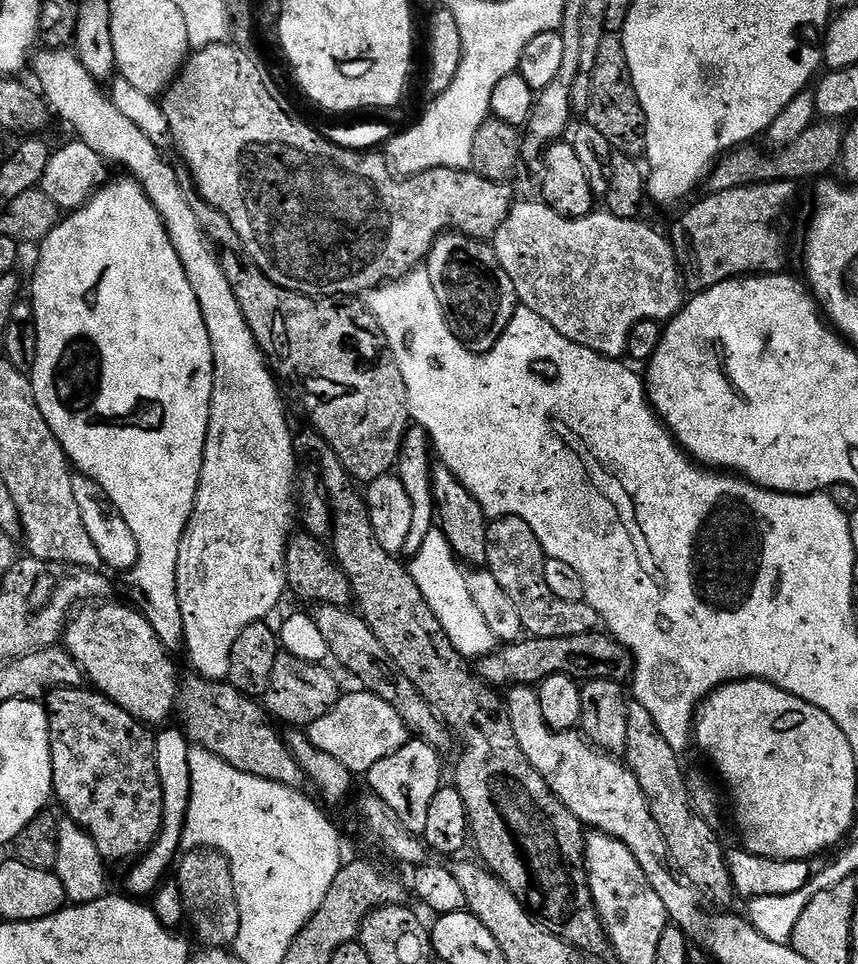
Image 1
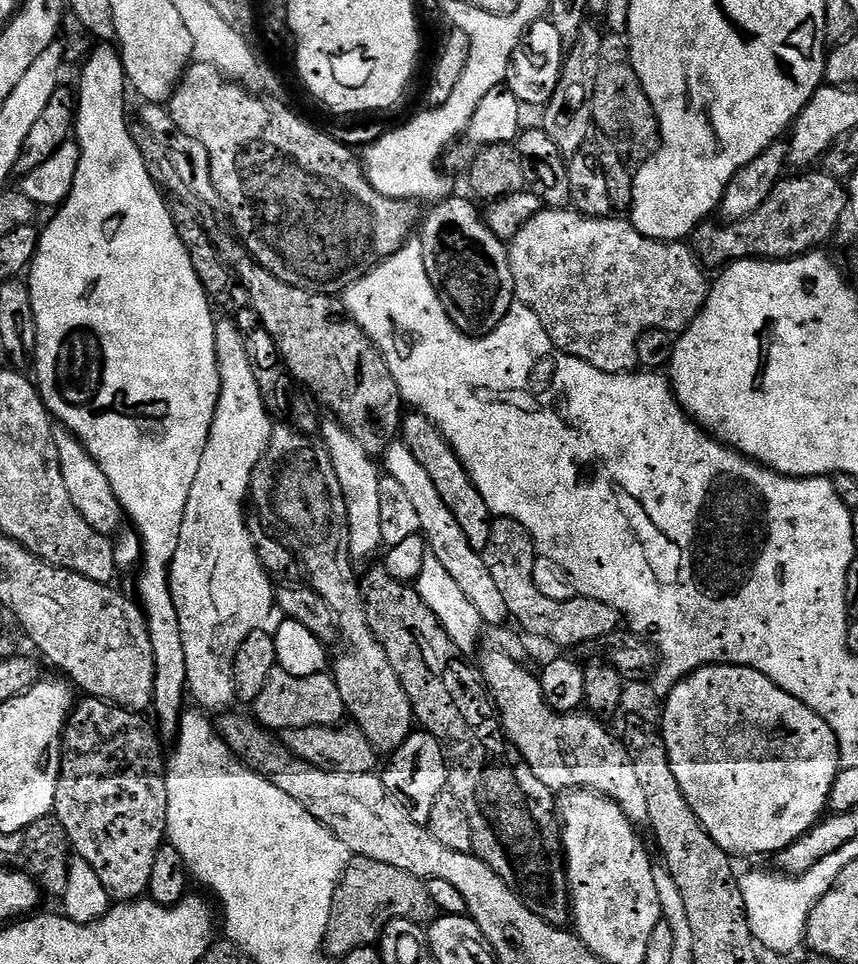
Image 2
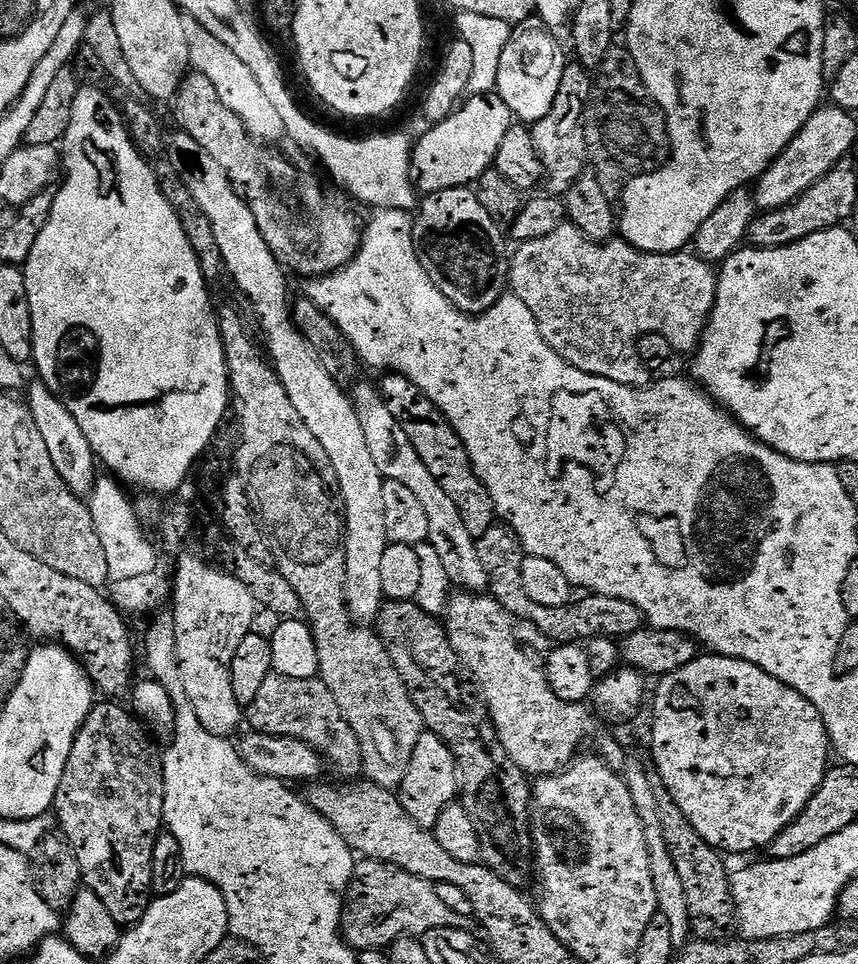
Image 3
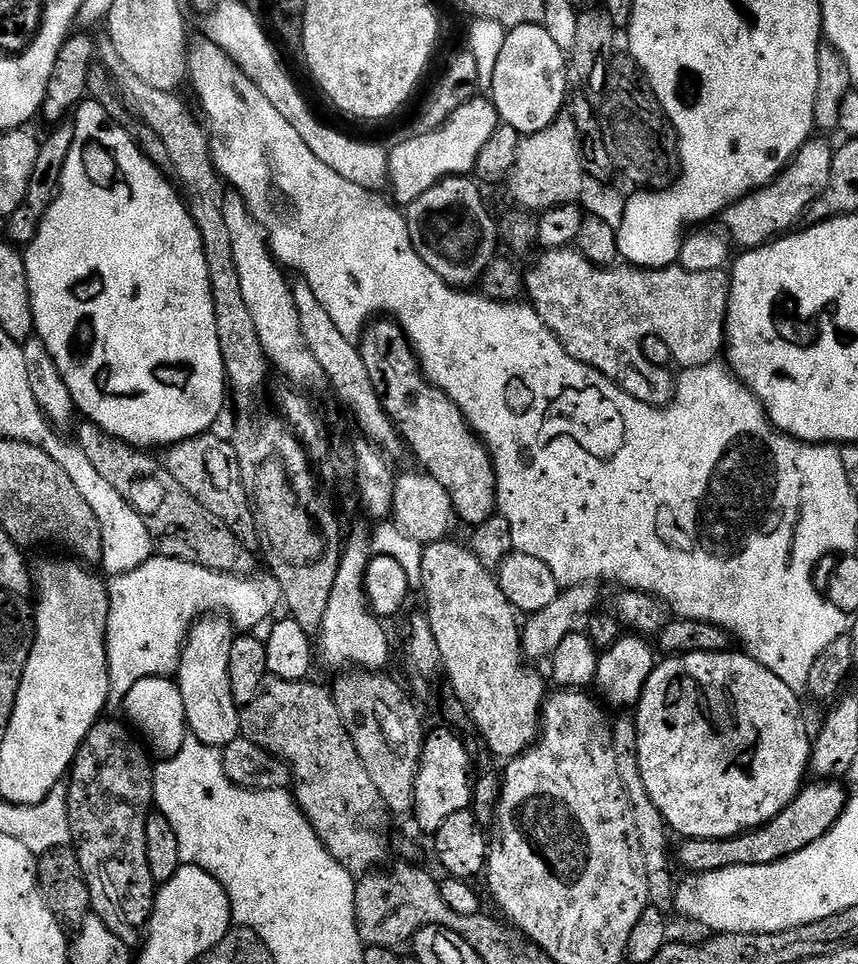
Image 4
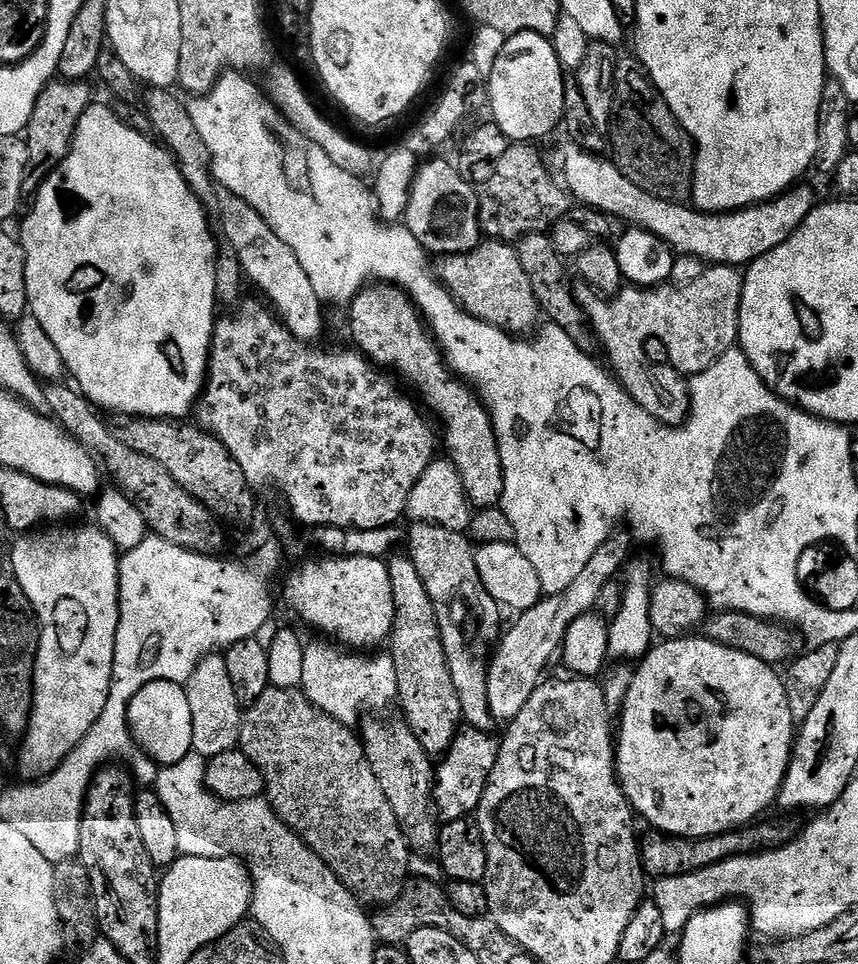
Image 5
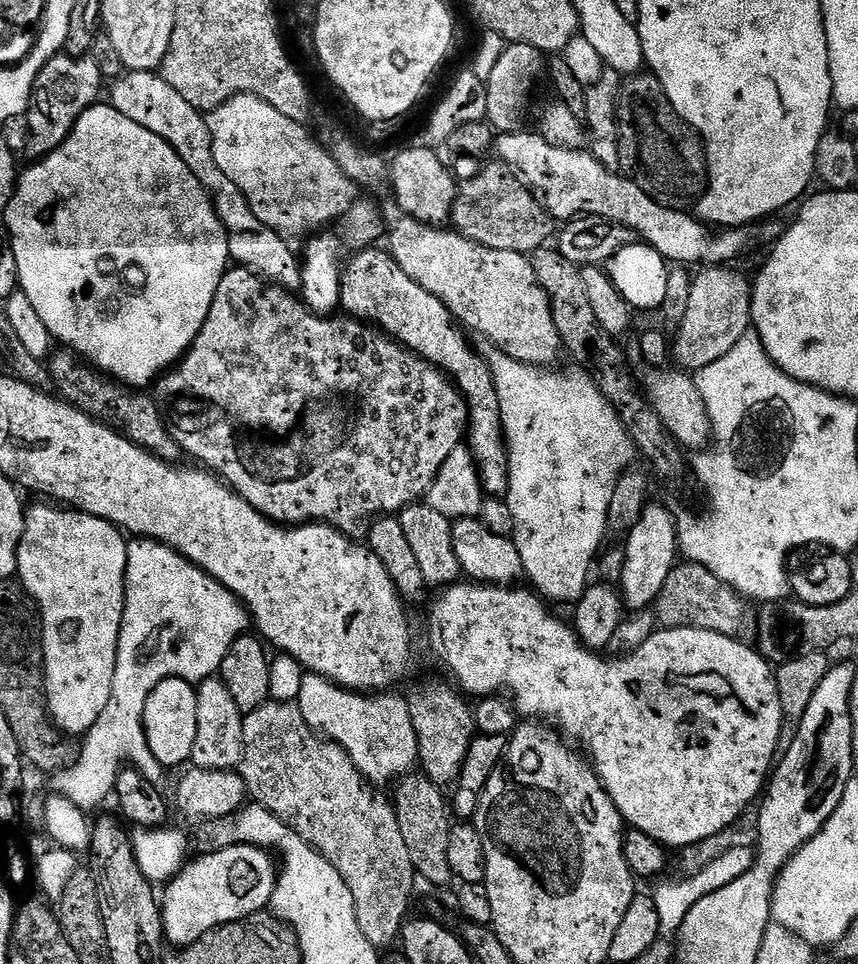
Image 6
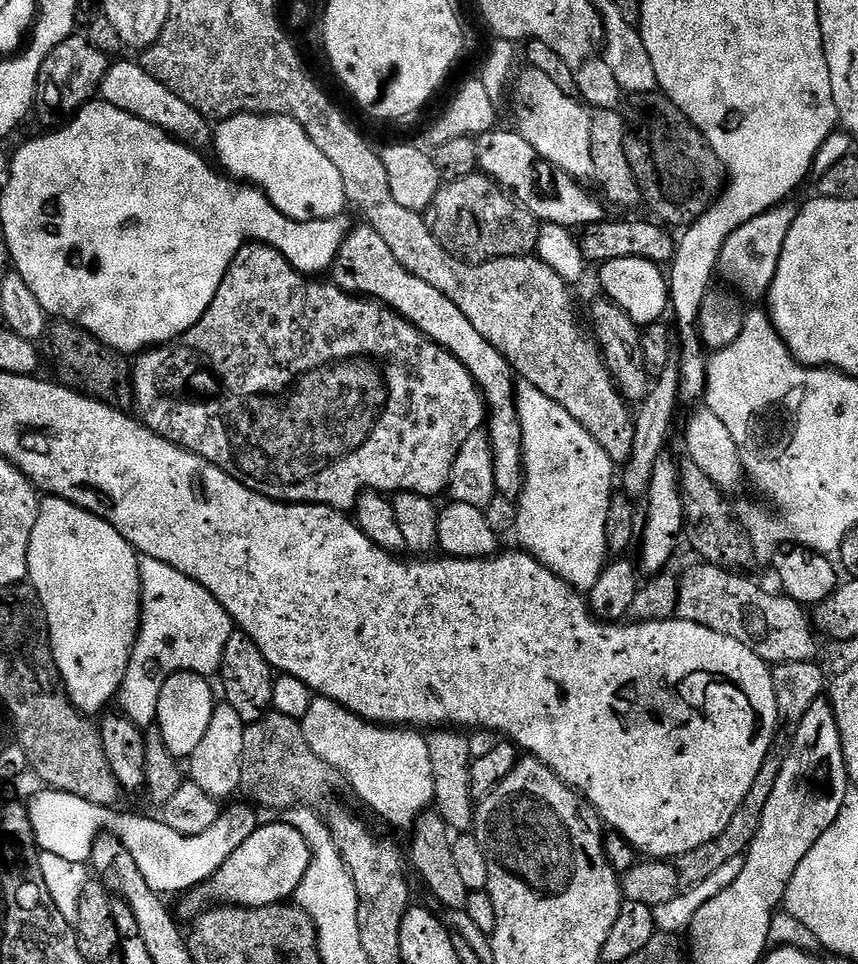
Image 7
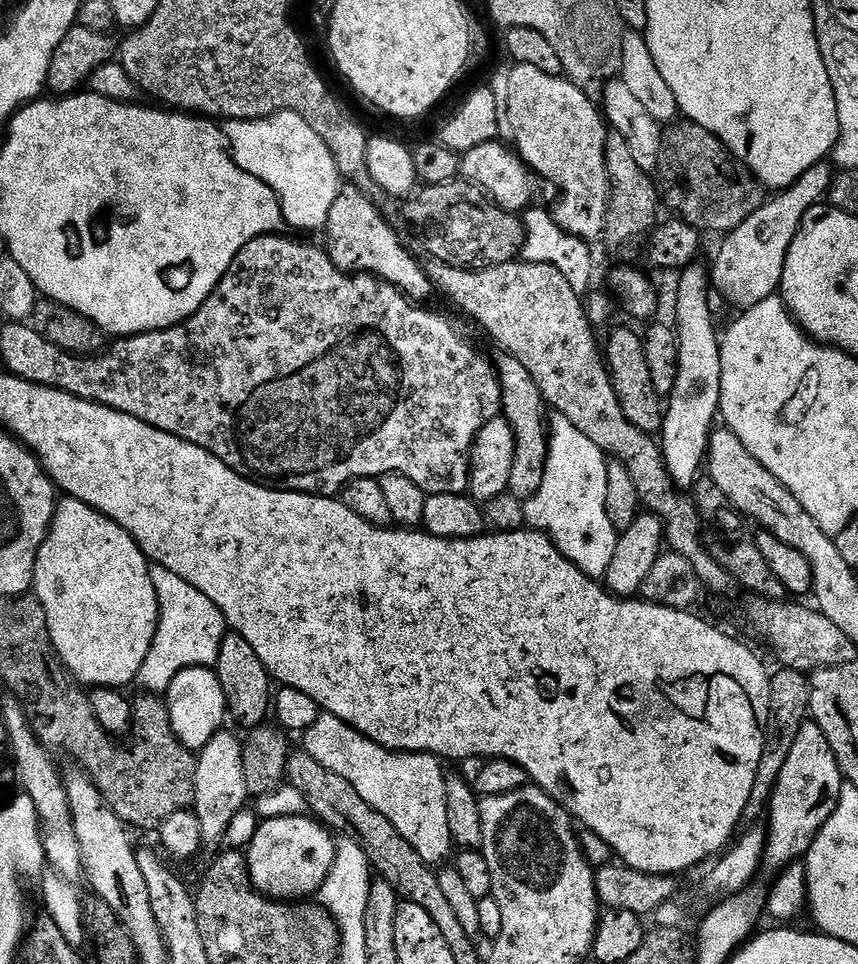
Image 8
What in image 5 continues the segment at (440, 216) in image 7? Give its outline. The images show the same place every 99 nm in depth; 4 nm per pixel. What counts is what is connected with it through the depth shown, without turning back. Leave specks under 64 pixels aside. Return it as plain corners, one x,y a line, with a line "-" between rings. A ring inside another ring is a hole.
509,143
506,154
491,169
492,177
484,184
480,197
480,230
485,237
515,242
535,232
551,233
552,227
566,214
570,196
553,169
544,165
535,143

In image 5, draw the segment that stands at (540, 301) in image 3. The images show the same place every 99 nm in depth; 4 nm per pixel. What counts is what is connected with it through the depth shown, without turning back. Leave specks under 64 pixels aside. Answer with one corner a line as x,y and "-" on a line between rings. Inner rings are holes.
717,264
705,267
704,273
696,282
690,285
669,286
670,288
644,288
645,286
624,286
615,296
609,298
598,292
593,292
587,286
575,289
576,301
582,306
584,315
596,335
599,347
604,348
608,355
606,364
614,373
620,384
650,414
662,424
679,426
688,419
692,410
692,399
688,393
688,380
680,377
672,367
678,371
688,371
695,374
714,366
726,350
737,347
740,334
740,303
742,302
742,290
744,289
744,278
741,269
736,266
-
650,338
659,338
666,342
668,351
668,364
655,364
646,358
644,344

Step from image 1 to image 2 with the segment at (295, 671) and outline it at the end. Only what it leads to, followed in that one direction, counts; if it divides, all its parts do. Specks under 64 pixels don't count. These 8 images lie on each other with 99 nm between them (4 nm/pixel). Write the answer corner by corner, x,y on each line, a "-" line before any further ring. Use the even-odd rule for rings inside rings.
277,667
266,678
266,686
262,686
262,694
250,705
254,719
269,730
285,728
309,728
310,726
326,726
331,728
345,719
342,694
338,694
336,680
327,671
309,676
286,674
286,670

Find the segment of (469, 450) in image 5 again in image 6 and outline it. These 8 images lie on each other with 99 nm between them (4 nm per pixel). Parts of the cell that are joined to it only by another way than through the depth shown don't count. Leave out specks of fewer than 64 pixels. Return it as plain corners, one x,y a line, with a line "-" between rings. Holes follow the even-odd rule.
373,246
357,251
353,256
356,257
343,265
340,274
340,308
353,320
375,325
402,347
439,368
456,385
468,404
466,444
476,459
476,469
480,472
485,493
492,498
507,497
510,490
508,443
504,440
498,390
487,359
472,349
465,329
453,318
450,310
446,310
430,290
422,290
414,278
409,278
391,252

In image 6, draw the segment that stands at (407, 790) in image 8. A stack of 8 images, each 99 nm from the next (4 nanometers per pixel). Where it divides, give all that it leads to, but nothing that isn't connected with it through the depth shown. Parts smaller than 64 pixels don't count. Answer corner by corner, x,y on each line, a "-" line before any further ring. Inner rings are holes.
308,674
302,682
302,690
298,690
295,703
302,710
302,718
306,718
312,731
317,736
322,736
325,740
331,740
333,744
342,746
342,750
350,754
354,766
358,766
358,770
369,784
385,786
384,784
391,785
409,775
418,764
418,738
414,734
414,722
410,722
410,706
403,695
392,695
396,694
352,692
348,688
339,688
326,678

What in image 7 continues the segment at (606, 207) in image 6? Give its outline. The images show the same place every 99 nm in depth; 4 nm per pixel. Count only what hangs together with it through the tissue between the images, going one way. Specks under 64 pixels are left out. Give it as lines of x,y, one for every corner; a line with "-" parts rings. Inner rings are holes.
493,130
475,137
478,146
478,169
483,175
490,177
501,188
515,196
544,224
557,224
569,230
576,230
581,226
599,224
605,219
605,205
599,195
591,196
581,181
558,170
550,162
539,159
534,146
523,140
519,132
500,131

